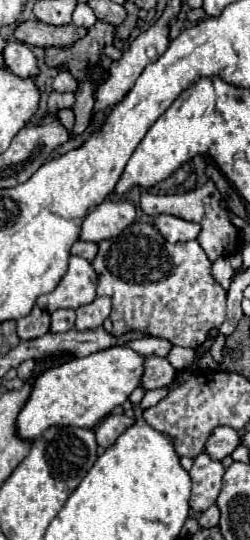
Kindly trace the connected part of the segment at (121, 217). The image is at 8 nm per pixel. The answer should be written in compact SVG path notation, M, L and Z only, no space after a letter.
M104 201L84 219L80 239L94 243L112 239L130 227L134 219L134 207L128 201Z

